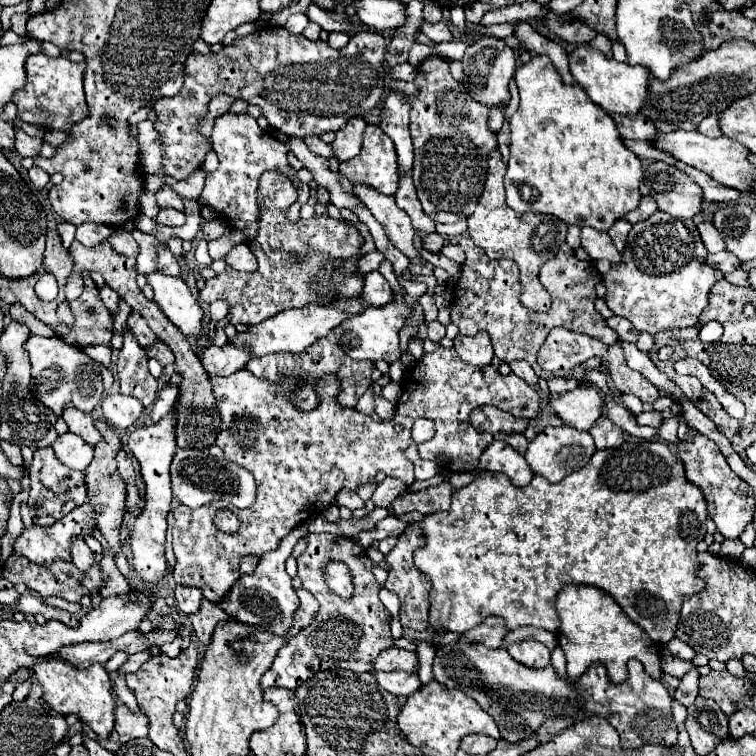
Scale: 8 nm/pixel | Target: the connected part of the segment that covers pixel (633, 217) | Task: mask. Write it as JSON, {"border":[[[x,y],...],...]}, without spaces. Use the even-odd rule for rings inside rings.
{"border":[[[642,197],[640,205],[638,205],[634,211],[630,211],[624,219],[628,219],[630,223],[638,223],[638,221],[648,219],[656,209],[658,209],[658,207],[656,207],[656,201],[654,201],[654,199],[650,199],[650,197]]]}

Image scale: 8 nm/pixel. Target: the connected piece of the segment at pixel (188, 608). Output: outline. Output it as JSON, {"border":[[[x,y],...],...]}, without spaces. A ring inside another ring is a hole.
{"border":[[[176,585],[176,603],[182,613],[186,615],[196,613],[200,609],[200,601],[202,601],[202,591],[198,587]]]}

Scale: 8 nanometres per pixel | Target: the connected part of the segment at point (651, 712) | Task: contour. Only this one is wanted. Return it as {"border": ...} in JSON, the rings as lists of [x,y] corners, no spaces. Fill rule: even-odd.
{"border":[[[632,659],[628,663],[628,679],[620,685],[612,683],[608,671],[602,663],[594,663],[588,671],[572,683],[576,693],[582,695],[582,711],[586,715],[598,715],[606,719],[620,735],[620,745],[624,749],[636,749],[644,743],[660,743],[664,747],[674,745],[678,737],[678,729],[672,719],[672,697],[664,683],[646,675],[640,661]]]}

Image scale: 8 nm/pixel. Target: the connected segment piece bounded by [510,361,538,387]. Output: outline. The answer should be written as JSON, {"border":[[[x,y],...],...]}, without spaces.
{"border":[[[516,361],[516,363],[510,363],[510,369],[514,375],[518,375],[520,379],[524,379],[528,385],[538,385],[538,375],[534,373],[534,369],[526,363],[526,361]]]}

